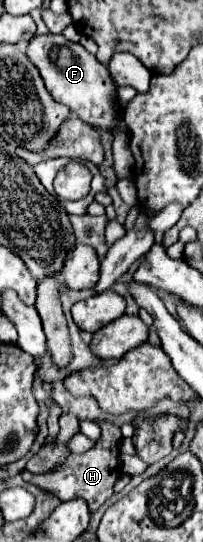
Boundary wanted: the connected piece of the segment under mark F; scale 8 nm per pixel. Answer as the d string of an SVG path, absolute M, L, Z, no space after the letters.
M36 35L28 45L28 59L40 71L48 93L62 105L70 107L82 121L98 129L112 129L118 123L118 105L116 105L116 85L110 79L106 65L98 63L80 43L64 39L64 35Z

